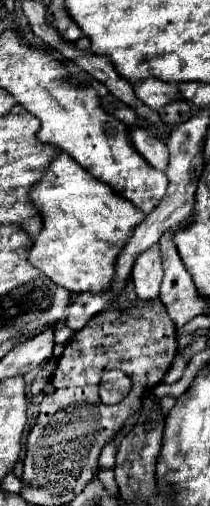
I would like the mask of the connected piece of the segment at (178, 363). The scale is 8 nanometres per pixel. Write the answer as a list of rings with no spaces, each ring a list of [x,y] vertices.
[[[176,354],[176,358],[174,358],[174,362],[172,362],[172,366],[170,366],[170,370],[168,370],[168,374],[164,376],[164,384],[176,384],[180,378],[182,378],[182,374],[184,374],[184,370],[186,370],[186,366],[188,366],[188,362],[186,360],[178,360],[178,354]]]

